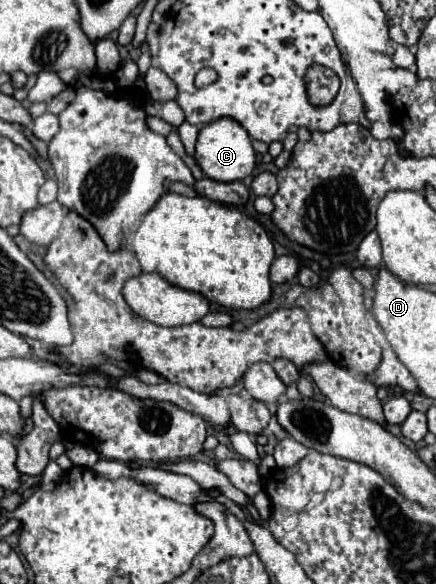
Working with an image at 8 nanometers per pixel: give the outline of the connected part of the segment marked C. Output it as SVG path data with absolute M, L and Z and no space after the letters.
M219 118L219 120L201 128L197 146L195 146L195 160L201 166L203 174L217 182L243 180L255 168L255 152L251 146L251 138L249 138L247 130L231 118Z

